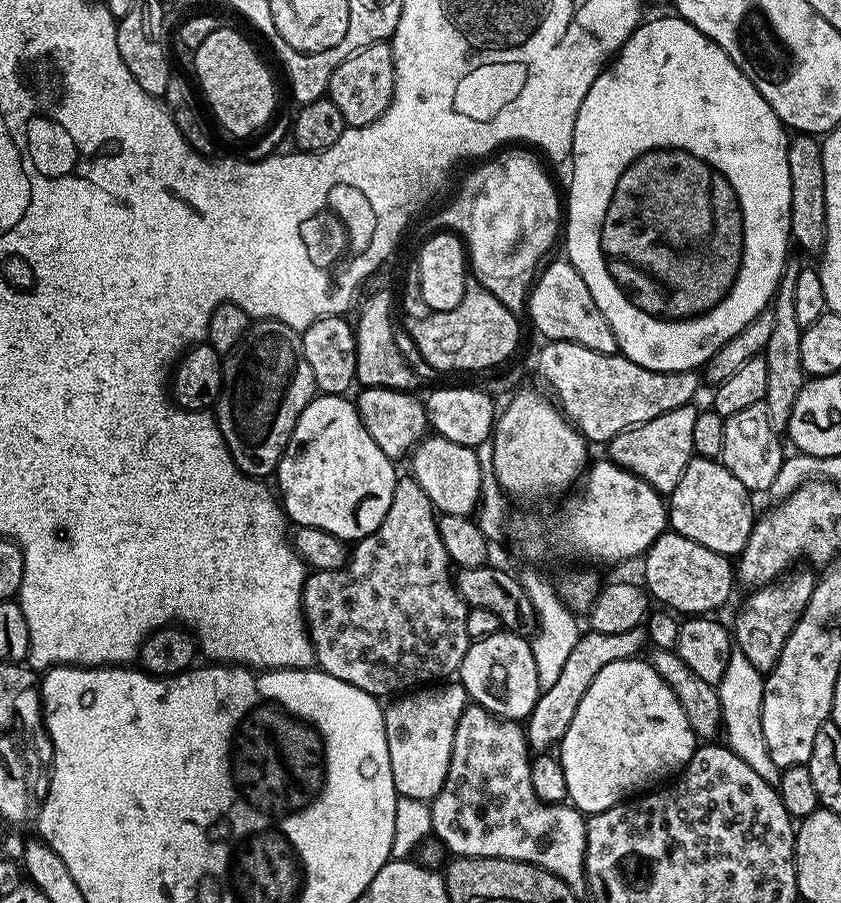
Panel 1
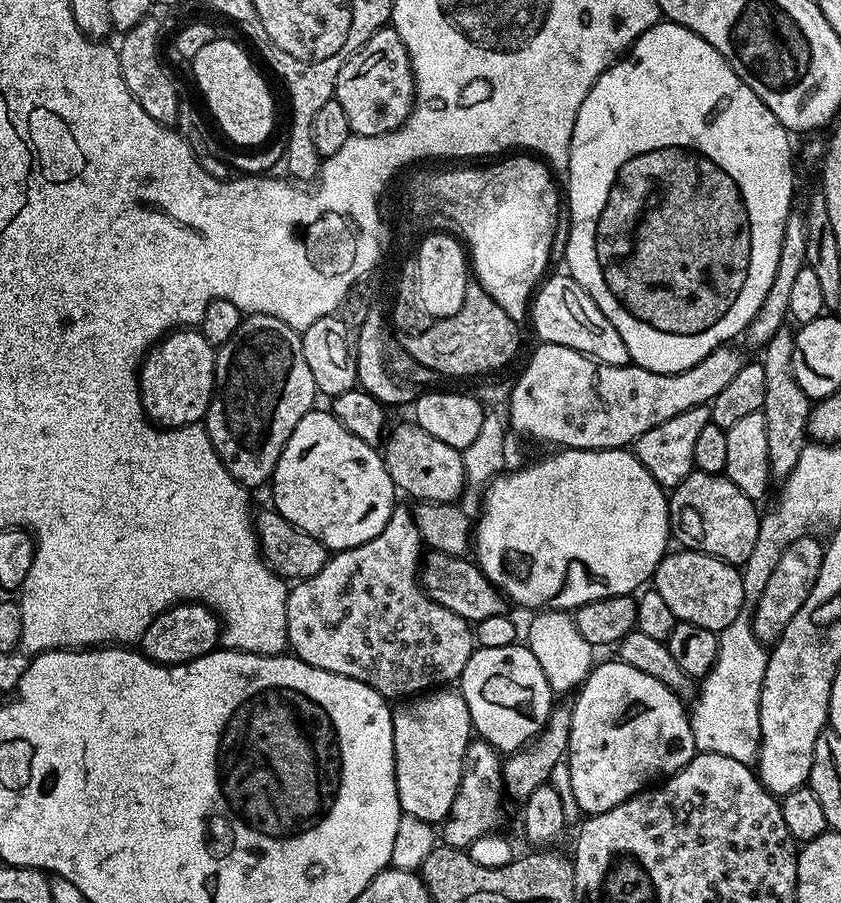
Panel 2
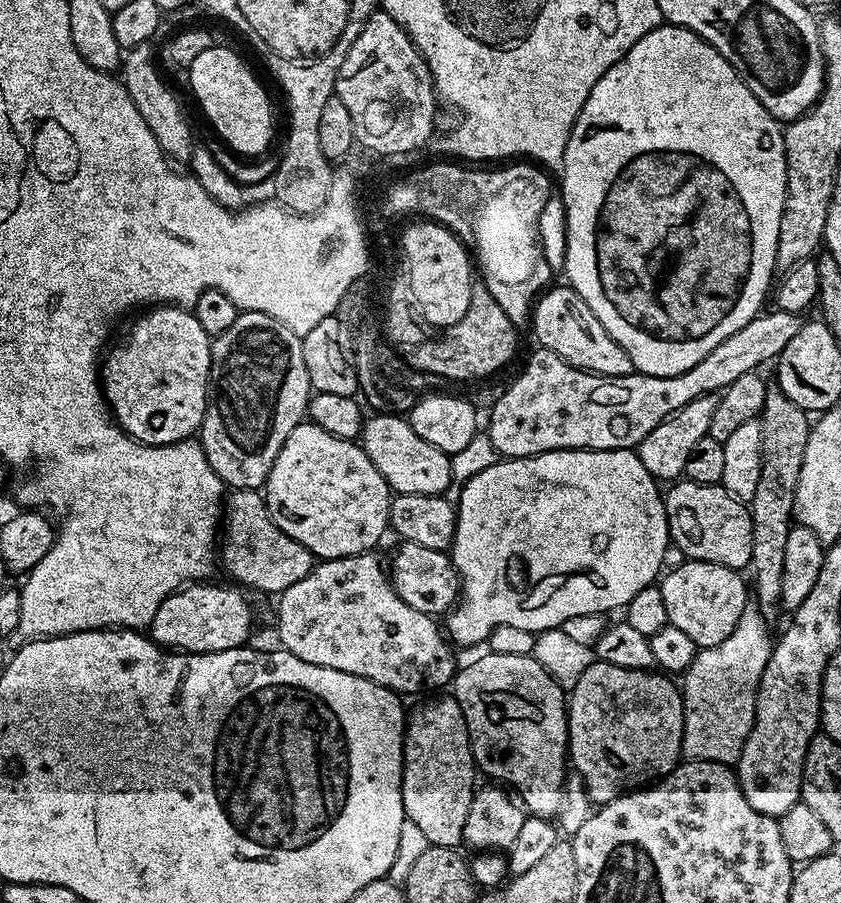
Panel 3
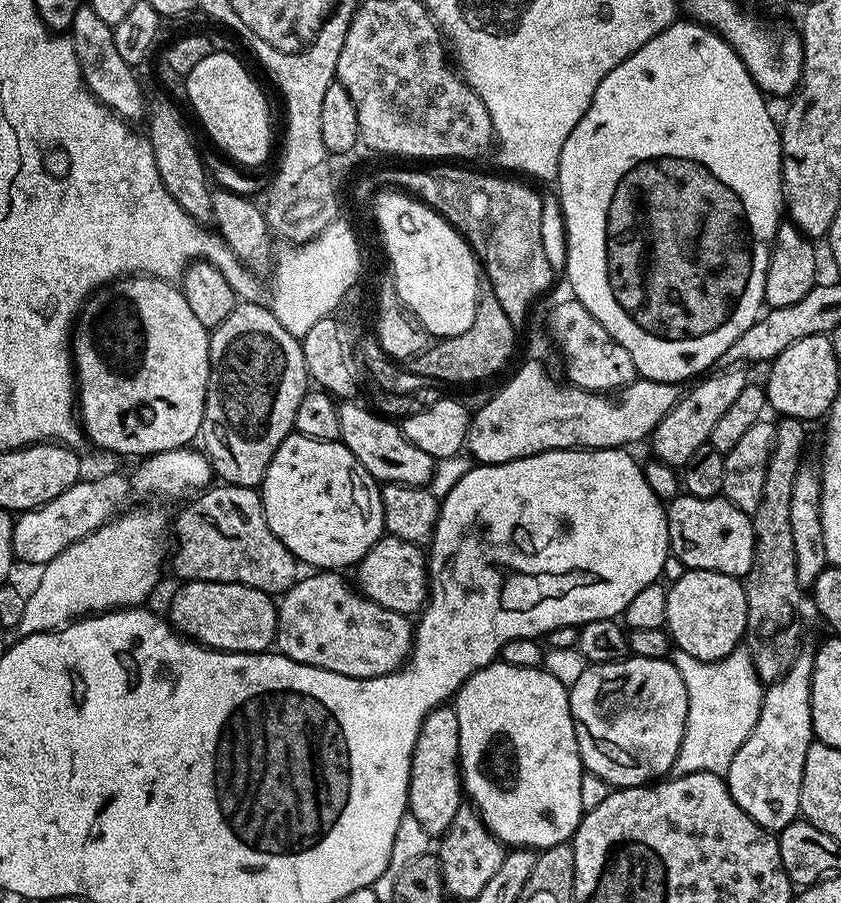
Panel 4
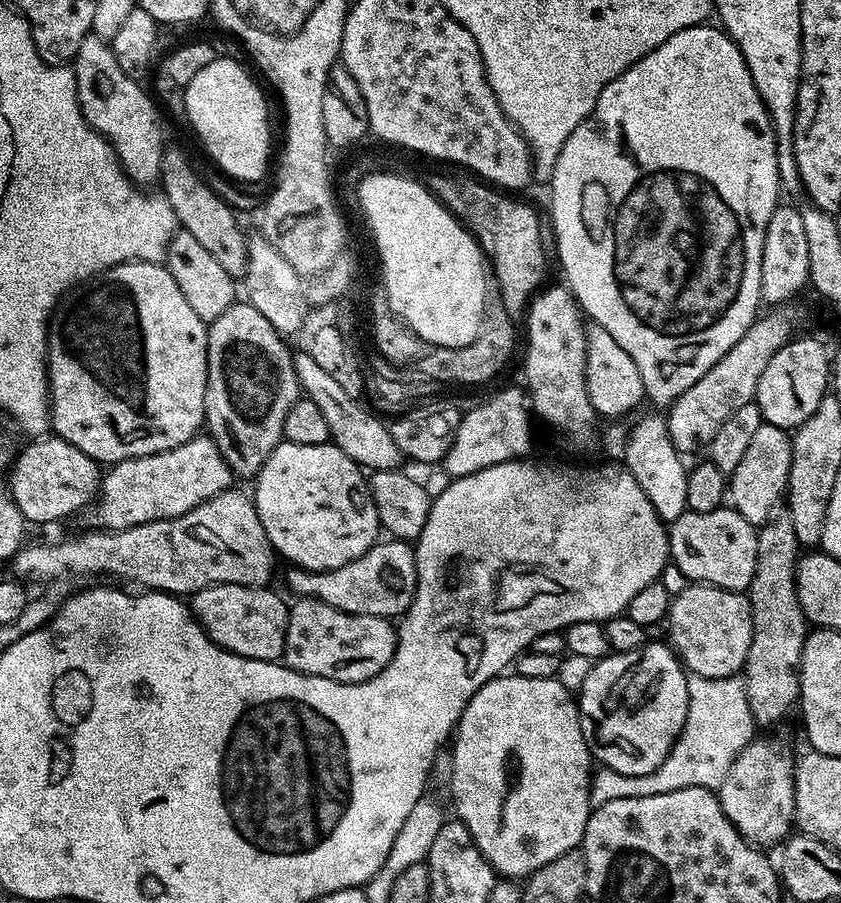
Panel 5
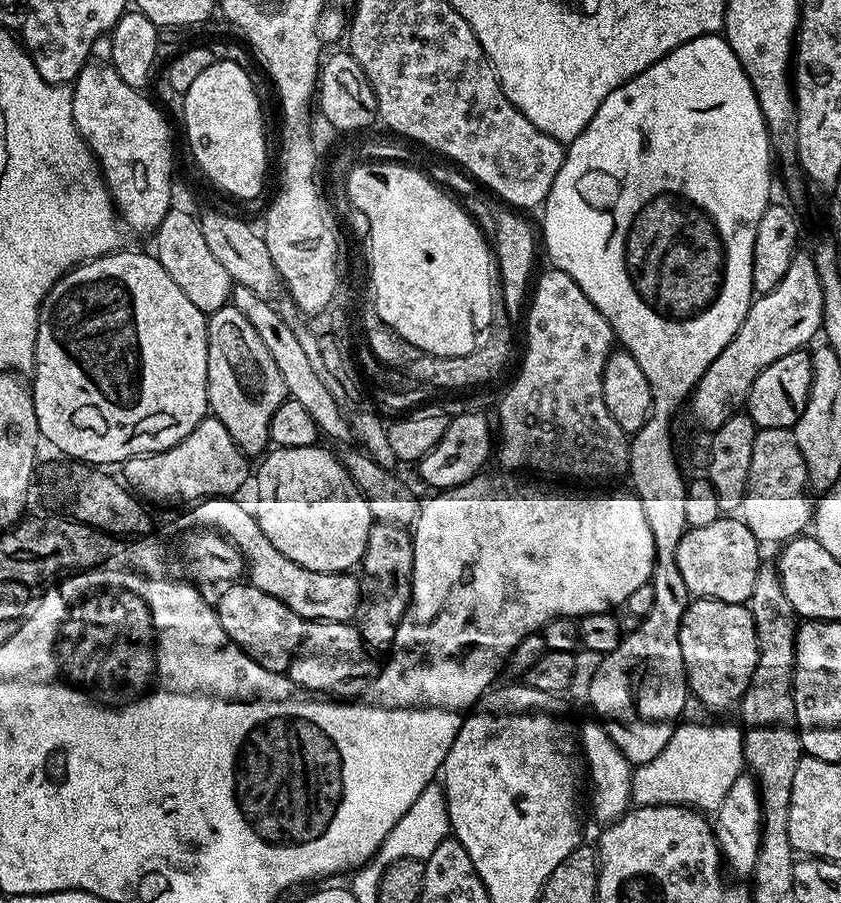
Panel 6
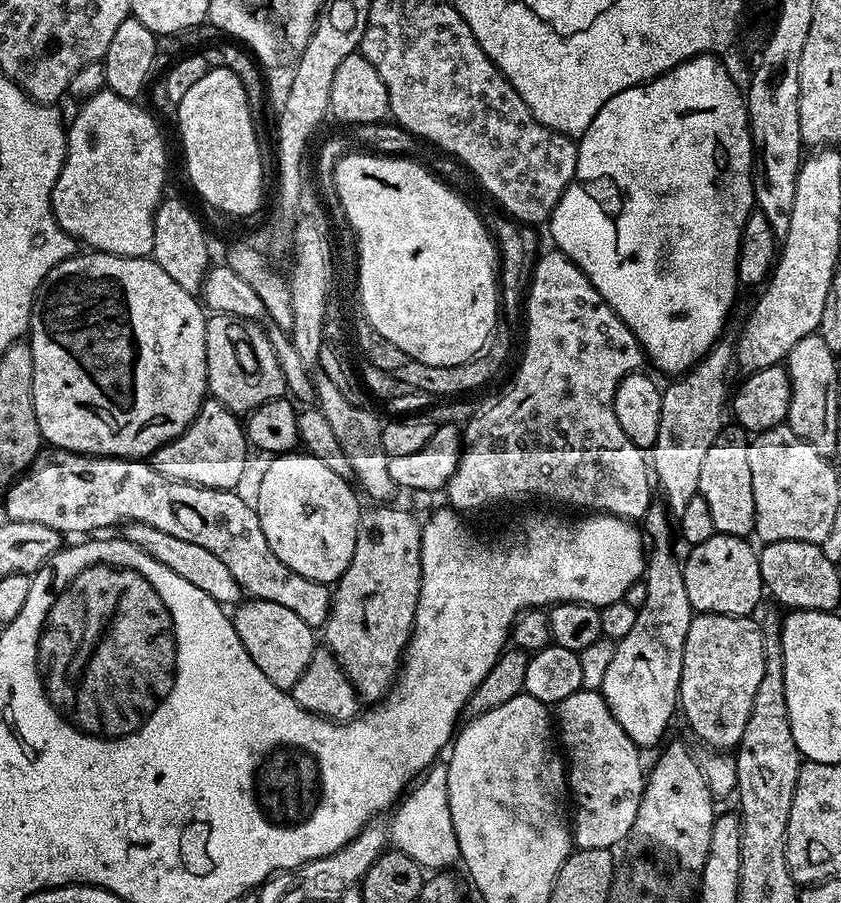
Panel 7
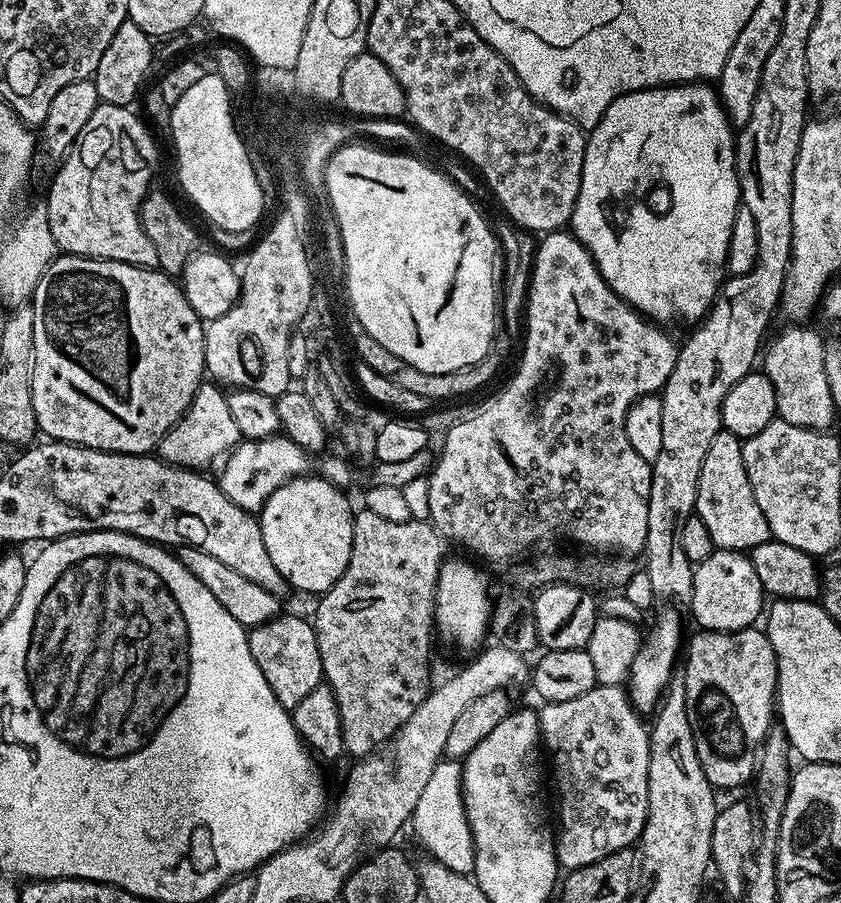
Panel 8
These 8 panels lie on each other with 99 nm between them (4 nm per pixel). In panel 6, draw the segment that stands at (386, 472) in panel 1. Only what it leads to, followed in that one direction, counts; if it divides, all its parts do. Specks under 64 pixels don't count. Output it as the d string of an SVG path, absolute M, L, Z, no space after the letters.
M273 447L259 461L260 469L254 472L256 521L290 562L315 572L346 572L363 561L374 521L339 455L320 447Z

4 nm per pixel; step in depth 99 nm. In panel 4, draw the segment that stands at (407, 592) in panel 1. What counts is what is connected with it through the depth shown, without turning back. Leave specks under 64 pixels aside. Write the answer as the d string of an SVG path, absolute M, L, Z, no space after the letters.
M316 570L283 593L278 600L276 613L275 651L299 664L330 670L334 674L348 676L352 680L369 680L379 676L388 676L404 667L414 643L414 624L409 617L394 610L378 606L351 583L343 580L336 570Z

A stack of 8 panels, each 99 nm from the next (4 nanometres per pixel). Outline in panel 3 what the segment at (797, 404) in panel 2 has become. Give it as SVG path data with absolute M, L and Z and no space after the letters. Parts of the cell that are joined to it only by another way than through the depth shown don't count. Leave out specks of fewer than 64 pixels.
M778 386L769 387L768 393L766 394L766 402L762 406L758 419L762 426L762 474L758 478L758 486L754 489L754 498L750 502L750 511L752 514L752 563L750 565L752 580L750 576L750 584L754 589L754 599L756 603L760 605L760 611L765 614L771 614L780 604L780 595L782 594L782 570L783 563L786 562L786 534L790 534L790 530L794 526L792 511L794 510L794 498L798 490L798 474L802 474L802 462L806 458L806 438L810 438L810 430L812 429L813 421L810 419L809 413L804 412L802 406L798 406L797 403L792 402Z

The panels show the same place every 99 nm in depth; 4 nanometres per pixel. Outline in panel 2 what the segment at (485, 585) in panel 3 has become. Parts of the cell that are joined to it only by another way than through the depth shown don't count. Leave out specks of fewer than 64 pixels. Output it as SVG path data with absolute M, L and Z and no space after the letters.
M565 448L557 451L557 456L548 456L537 462L533 468L520 468L517 472L511 470L495 477L484 490L482 507L474 524L474 556L480 565L481 572L497 586L502 586L502 592L509 601L521 604L531 610L575 610L584 604L589 604L611 596L630 596L643 589L644 584L653 579L658 562L669 551L670 525L668 523L668 496L665 489L652 475L646 466L642 466L635 451L628 448Z

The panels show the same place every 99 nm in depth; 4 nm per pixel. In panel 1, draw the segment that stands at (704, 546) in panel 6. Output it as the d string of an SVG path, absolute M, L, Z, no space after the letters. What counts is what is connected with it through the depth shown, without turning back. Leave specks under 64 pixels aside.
M696 456L667 497L668 524L671 531L682 534L682 538L690 538L690 542L698 542L698 546L706 546L706 550L736 558L746 546L754 523L751 499L748 488L742 486L719 459Z

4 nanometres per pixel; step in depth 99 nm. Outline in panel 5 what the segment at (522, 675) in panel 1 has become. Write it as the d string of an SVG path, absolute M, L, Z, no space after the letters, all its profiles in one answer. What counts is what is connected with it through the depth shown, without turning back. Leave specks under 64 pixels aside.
M515 674L495 676L476 691L474 698L470 698L466 710L460 716L459 724L454 729L455 740L456 745L452 748L452 804L456 807L455 815L464 823L466 830L470 830L478 850L482 850L482 854L491 862L492 867L501 877L520 878L516 876L521 876L521 878L527 878L542 866L554 862L554 858L581 847L586 822L592 808L590 790L592 789L594 761L580 725L577 697L568 692L566 686L562 686L560 680L555 678L526 678Z

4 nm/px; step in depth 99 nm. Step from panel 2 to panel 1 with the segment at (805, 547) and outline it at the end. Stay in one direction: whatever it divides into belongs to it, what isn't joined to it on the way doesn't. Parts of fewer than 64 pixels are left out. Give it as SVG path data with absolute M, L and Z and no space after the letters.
M800 566L791 574L747 593L748 597L736 616L734 644L760 672L771 672L778 662L782 648L786 646L786 638L790 638L802 610L806 610L806 602L810 602L810 594L814 594L817 579L817 573L811 567Z

